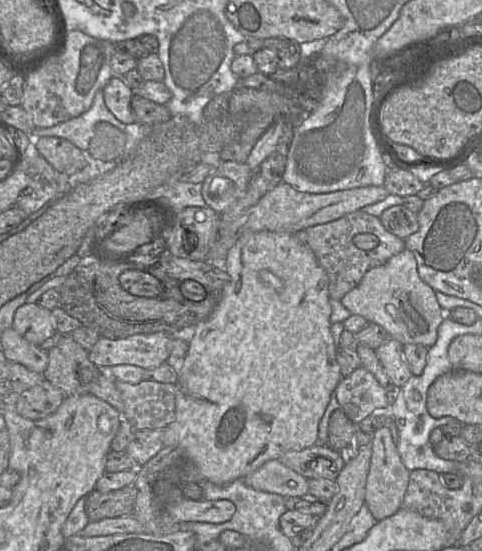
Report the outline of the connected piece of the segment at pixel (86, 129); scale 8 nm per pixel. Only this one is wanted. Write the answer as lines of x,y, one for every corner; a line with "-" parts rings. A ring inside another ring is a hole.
103,89
98,90
92,106
80,116
49,128
36,128
32,134
27,134
30,149
36,150
36,143
40,137
59,137
70,141
83,152
87,152
95,126
99,122
108,122
123,132
126,130
126,124
119,121
107,108

